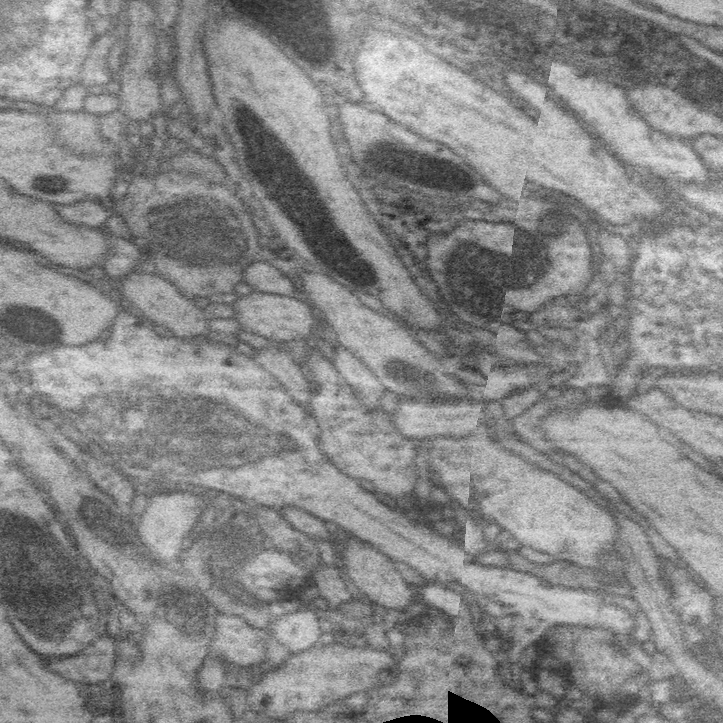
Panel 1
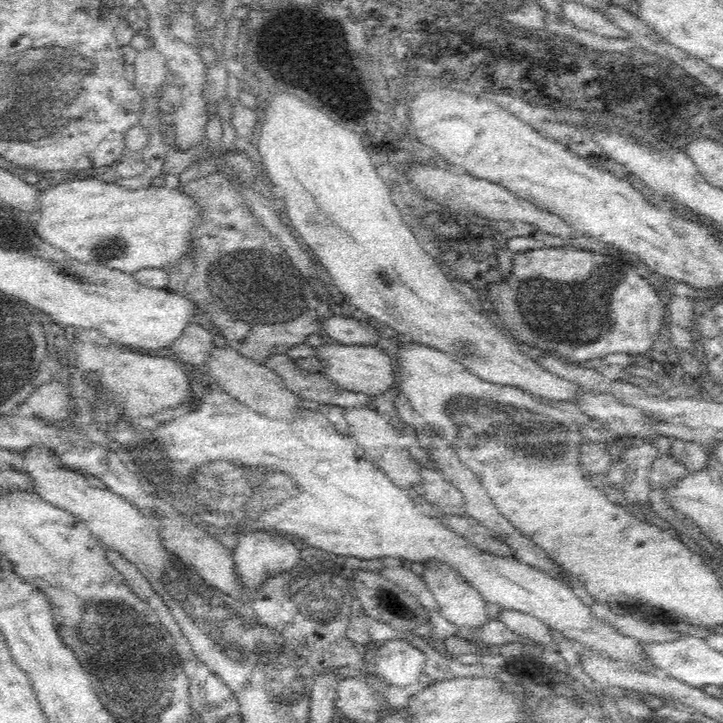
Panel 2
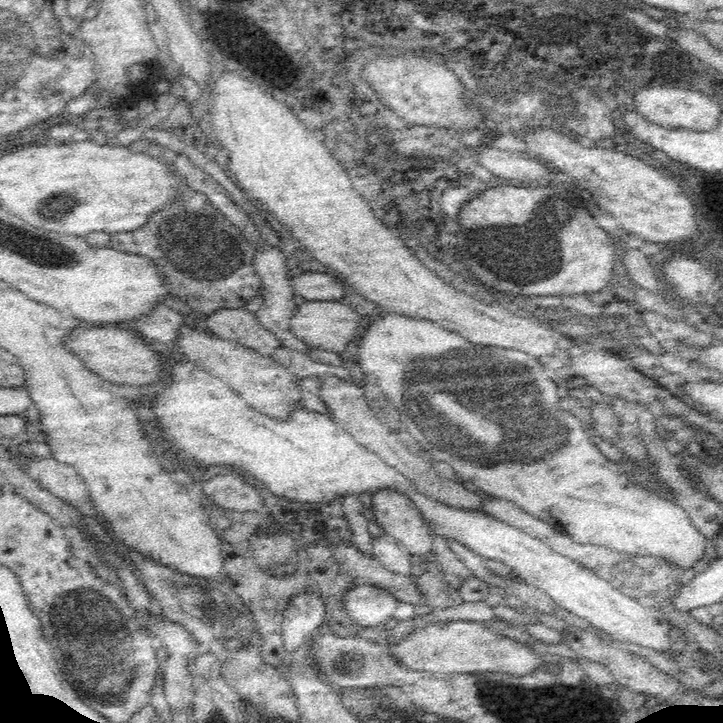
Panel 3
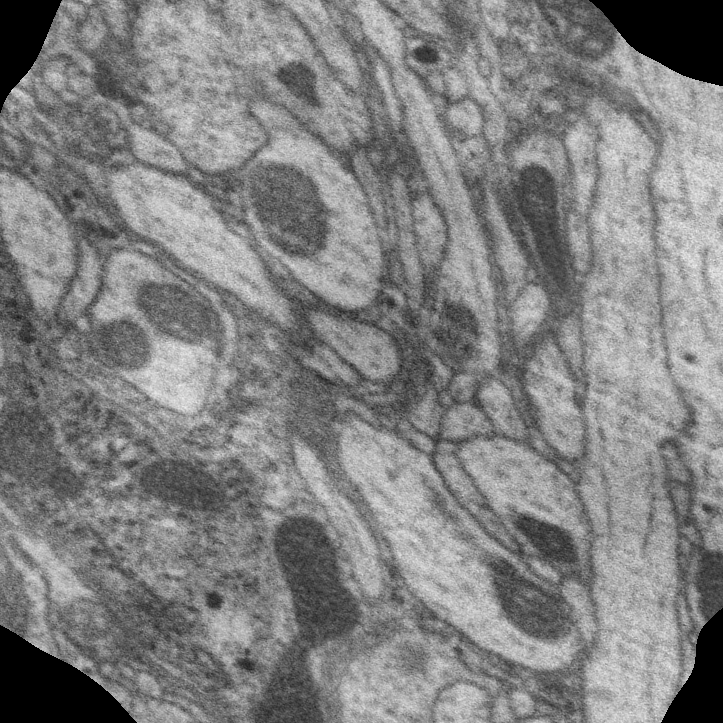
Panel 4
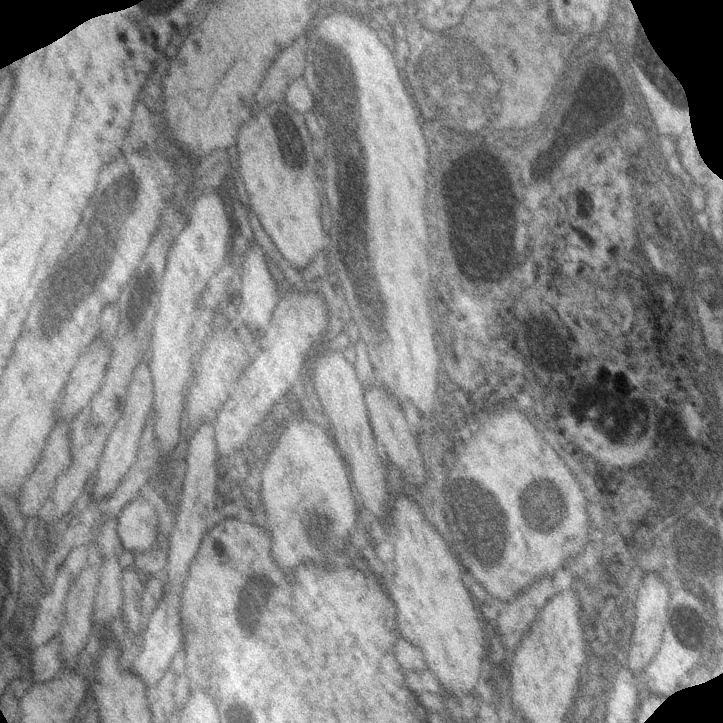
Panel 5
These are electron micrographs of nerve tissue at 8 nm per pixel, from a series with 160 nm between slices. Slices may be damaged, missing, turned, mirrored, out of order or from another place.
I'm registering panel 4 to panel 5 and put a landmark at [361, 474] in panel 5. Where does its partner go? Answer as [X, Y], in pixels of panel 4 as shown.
[289, 278]

